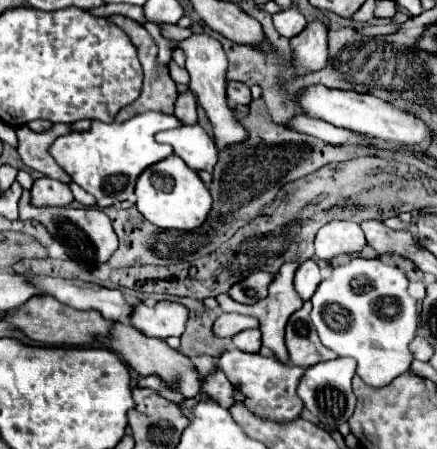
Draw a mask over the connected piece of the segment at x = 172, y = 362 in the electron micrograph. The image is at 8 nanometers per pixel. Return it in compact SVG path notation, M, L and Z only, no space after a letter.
M116 322L116 324L112 326L112 334L110 334L108 338L100 338L100 342L102 342L104 346L112 348L114 352L122 354L122 358L124 358L138 374L142 374L142 376L148 376L148 374L160 376L166 384L170 384L176 392L180 392L184 400L194 400L194 398L198 398L204 380L200 378L198 370L192 366L192 360L190 360L188 356L184 356L182 352L170 348L164 340L144 336L142 332L138 332L136 328L132 328L128 322Z

